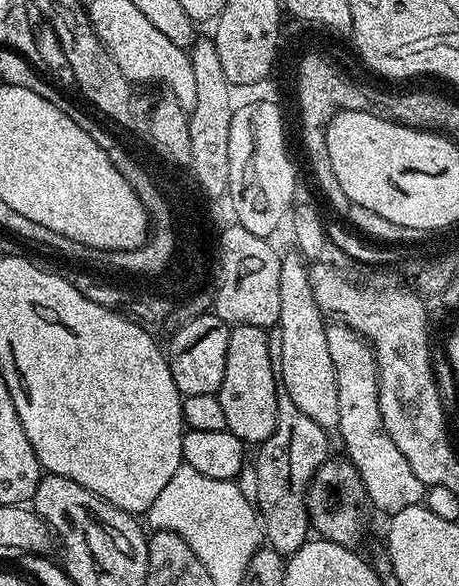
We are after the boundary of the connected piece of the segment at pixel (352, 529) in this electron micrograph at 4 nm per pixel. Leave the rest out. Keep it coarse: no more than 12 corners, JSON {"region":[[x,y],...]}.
{"region":[[329,459],[308,486],[325,541],[359,546],[370,502],[351,461]]}

